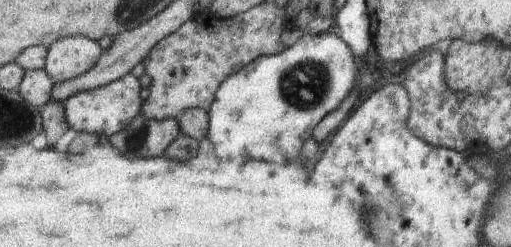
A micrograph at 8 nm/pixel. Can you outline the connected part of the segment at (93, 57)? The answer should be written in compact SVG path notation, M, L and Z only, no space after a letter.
M71 36L56 42L48 53L47 71L57 83L63 83L98 66L104 49L97 40L85 36Z

